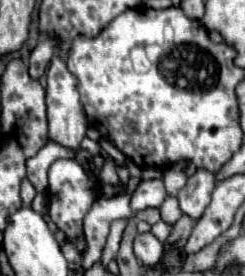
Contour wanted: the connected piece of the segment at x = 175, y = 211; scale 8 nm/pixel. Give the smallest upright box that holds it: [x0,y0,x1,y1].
[161,196,179,224]

